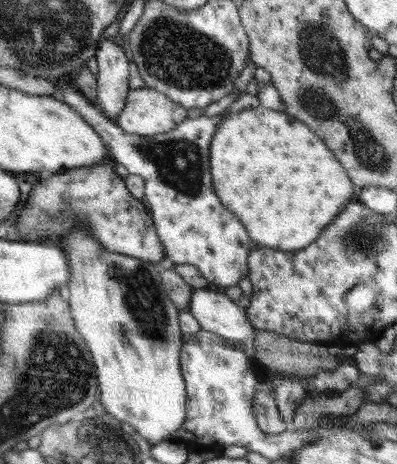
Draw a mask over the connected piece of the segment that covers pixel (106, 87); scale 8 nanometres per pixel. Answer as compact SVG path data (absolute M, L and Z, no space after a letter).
M104 37L98 43L98 51L94 56L98 63L96 104L104 115L116 121L125 107L126 97L130 91L128 58L113 37Z

